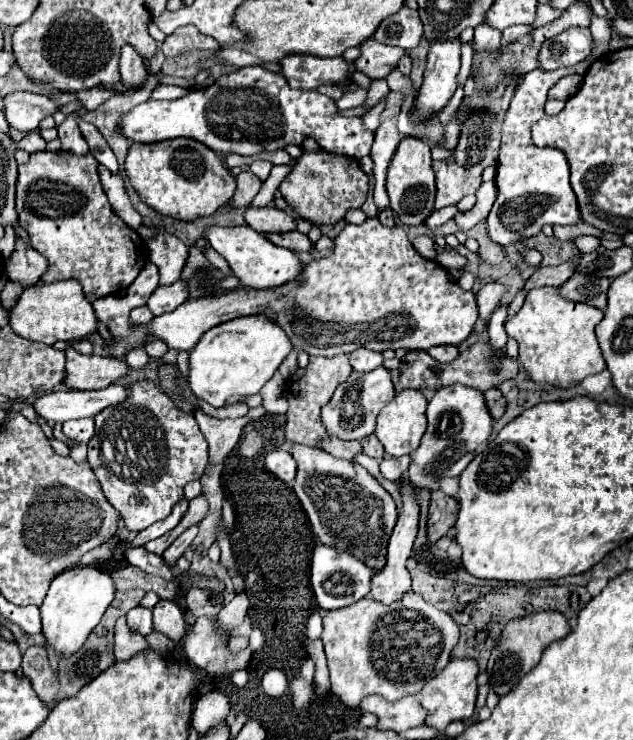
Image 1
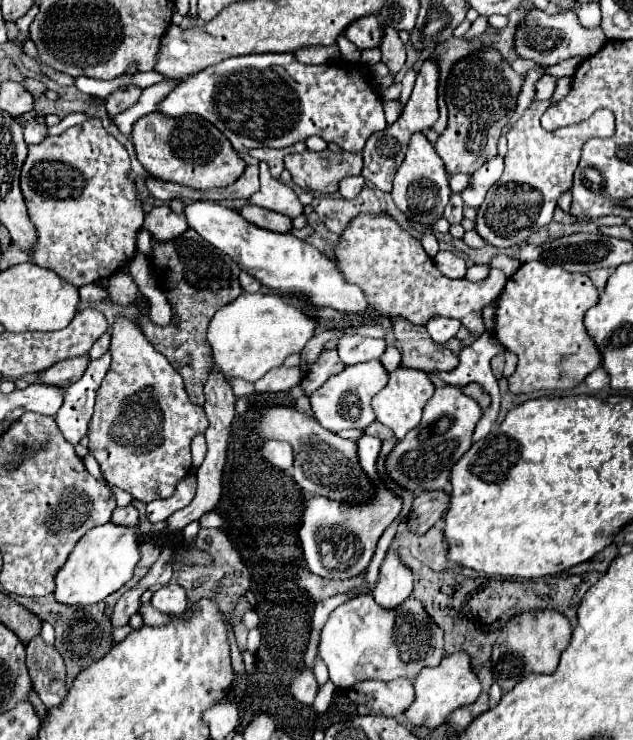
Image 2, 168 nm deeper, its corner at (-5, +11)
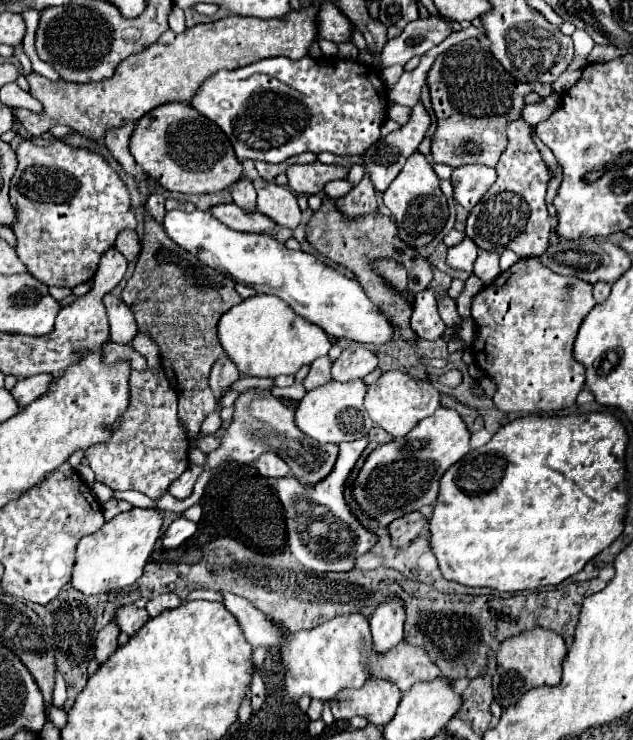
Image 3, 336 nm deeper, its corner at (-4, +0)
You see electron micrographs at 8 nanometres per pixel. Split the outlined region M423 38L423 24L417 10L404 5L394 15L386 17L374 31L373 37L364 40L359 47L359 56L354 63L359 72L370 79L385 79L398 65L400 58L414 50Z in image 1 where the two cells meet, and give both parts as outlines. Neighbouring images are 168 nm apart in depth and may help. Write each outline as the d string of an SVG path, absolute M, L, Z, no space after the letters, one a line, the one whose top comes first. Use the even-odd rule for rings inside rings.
M404 5L394 15L386 17L374 31L374 40L381 44L414 50L423 38L423 24L417 10Z
M371 37L364 40L359 47L359 56L354 63L359 72L363 72L370 79L385 79L398 65L398 61L405 54L400 47L381 44Z

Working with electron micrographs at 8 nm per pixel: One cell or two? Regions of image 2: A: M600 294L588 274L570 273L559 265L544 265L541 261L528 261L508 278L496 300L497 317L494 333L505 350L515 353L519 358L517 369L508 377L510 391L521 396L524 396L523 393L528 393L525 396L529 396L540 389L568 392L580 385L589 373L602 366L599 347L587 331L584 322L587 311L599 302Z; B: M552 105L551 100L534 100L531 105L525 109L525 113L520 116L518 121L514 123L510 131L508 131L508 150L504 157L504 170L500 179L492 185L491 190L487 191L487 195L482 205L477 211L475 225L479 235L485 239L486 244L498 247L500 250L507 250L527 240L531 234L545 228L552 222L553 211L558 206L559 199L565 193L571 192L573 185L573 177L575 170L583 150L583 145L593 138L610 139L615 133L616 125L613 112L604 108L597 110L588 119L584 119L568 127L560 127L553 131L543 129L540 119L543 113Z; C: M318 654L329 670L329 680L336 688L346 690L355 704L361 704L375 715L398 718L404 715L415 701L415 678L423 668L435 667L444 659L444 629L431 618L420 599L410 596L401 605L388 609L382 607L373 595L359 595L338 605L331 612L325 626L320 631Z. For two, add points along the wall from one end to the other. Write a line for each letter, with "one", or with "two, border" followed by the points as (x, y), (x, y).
A: one
B: one
C: two, border (412, 681), (403, 677), (387, 681), (366, 679), (360, 680), (346, 690)

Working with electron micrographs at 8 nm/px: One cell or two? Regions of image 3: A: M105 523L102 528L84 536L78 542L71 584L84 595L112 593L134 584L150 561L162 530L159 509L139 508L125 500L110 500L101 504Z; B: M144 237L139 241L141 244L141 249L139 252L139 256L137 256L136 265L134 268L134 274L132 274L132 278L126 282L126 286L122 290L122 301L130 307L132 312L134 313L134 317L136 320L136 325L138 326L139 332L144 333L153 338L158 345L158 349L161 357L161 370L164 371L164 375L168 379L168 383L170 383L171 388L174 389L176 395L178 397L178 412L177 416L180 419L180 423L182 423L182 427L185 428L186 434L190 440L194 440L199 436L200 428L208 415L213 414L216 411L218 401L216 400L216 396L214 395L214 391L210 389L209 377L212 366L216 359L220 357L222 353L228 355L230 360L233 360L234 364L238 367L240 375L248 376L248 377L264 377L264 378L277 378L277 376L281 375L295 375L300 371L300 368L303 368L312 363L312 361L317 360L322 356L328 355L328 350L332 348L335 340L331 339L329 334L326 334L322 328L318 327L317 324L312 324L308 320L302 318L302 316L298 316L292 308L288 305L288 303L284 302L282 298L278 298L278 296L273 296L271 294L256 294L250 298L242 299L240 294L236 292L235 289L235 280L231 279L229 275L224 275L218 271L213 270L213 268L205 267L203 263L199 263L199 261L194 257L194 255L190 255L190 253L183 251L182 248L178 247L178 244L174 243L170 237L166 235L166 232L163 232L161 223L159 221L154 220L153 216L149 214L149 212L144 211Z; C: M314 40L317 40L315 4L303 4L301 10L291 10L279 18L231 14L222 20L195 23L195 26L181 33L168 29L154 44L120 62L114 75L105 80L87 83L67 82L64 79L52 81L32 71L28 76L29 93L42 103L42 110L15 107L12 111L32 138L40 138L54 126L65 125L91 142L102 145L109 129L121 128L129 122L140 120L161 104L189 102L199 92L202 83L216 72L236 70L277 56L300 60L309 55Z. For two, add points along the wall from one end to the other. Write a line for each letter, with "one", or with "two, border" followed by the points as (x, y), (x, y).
A: two, border (133, 506), (119, 512), (105, 521)
B: two, border (242, 301), (233, 305), (217, 322), (216, 331), (223, 352)
C: one

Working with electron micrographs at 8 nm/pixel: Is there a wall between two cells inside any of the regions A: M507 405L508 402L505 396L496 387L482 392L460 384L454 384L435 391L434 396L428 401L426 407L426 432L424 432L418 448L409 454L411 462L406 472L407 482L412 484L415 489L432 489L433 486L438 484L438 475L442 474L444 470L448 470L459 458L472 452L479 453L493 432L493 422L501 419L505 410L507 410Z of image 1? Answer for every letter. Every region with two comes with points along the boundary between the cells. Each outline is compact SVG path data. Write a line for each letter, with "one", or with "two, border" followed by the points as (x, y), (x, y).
A: two, border (482, 392), (485, 405), (493, 421)

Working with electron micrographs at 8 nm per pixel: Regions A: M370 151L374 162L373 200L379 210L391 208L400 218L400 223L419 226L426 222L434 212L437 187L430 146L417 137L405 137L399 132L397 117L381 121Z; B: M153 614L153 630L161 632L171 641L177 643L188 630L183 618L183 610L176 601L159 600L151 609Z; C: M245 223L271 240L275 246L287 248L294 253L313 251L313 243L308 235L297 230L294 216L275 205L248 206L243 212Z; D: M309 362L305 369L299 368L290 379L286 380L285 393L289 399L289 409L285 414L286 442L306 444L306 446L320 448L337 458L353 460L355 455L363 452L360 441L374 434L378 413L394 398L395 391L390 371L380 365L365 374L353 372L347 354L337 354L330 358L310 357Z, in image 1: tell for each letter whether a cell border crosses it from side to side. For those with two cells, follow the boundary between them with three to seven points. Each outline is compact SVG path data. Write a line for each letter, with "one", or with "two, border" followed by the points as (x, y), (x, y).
A: two, border (405, 137), (395, 148), (386, 171), (384, 184), (389, 207)
B: one
C: two, border (296, 230), (272, 231), (265, 235)
D: two, border (352, 371), (320, 408), (319, 418), (323, 428), (330, 435), (340, 439), (359, 441)

